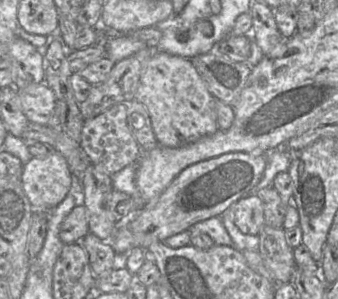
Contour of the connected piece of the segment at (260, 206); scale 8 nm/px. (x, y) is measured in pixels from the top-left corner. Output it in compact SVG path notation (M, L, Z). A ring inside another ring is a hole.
M258 194L246 195L235 203L234 223L248 235L258 235L265 225L264 204Z

